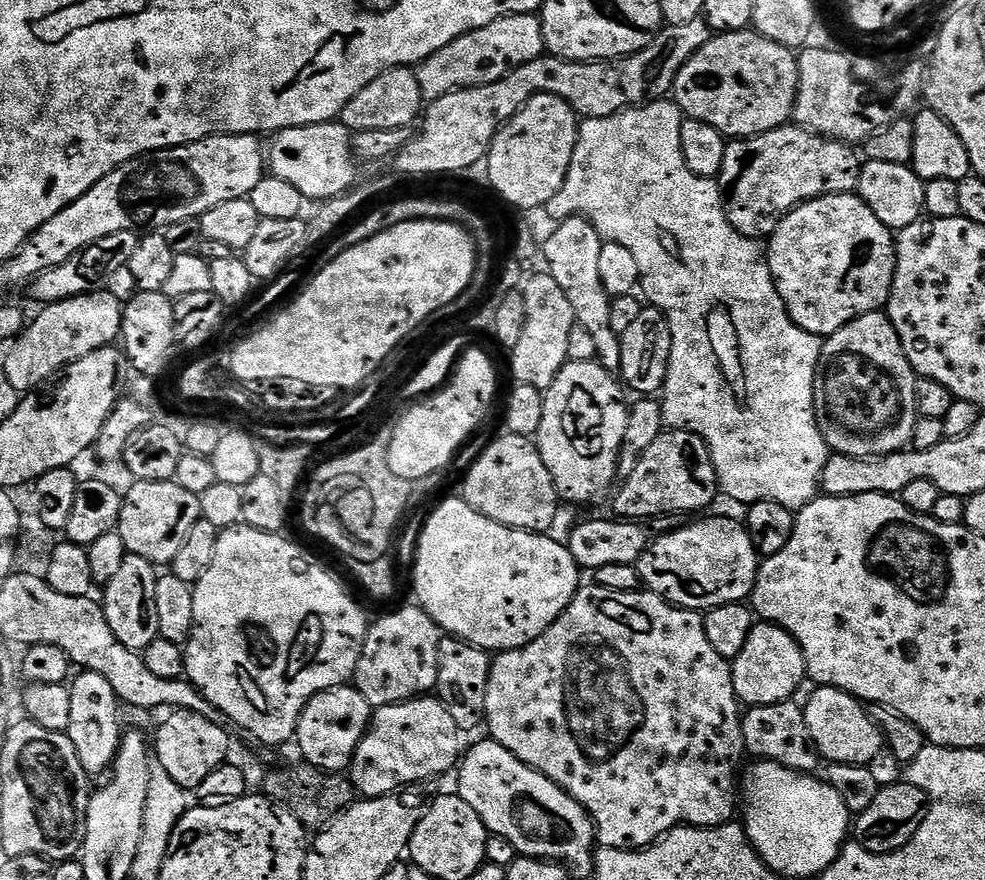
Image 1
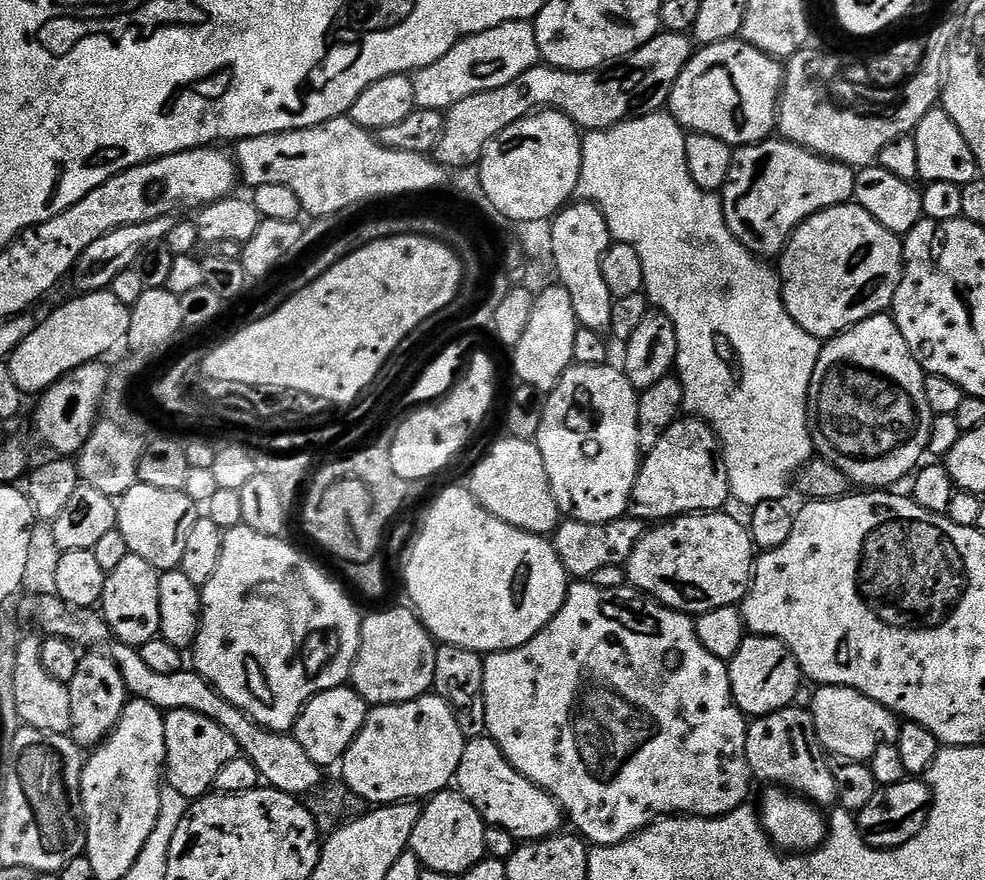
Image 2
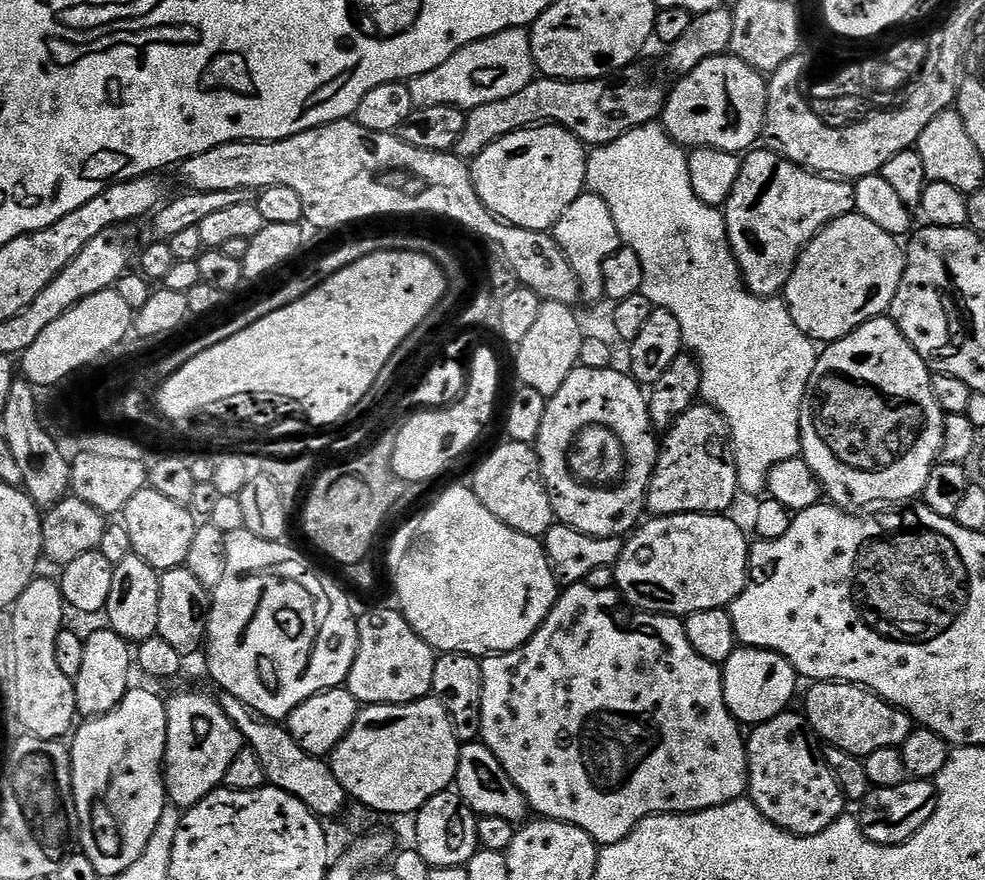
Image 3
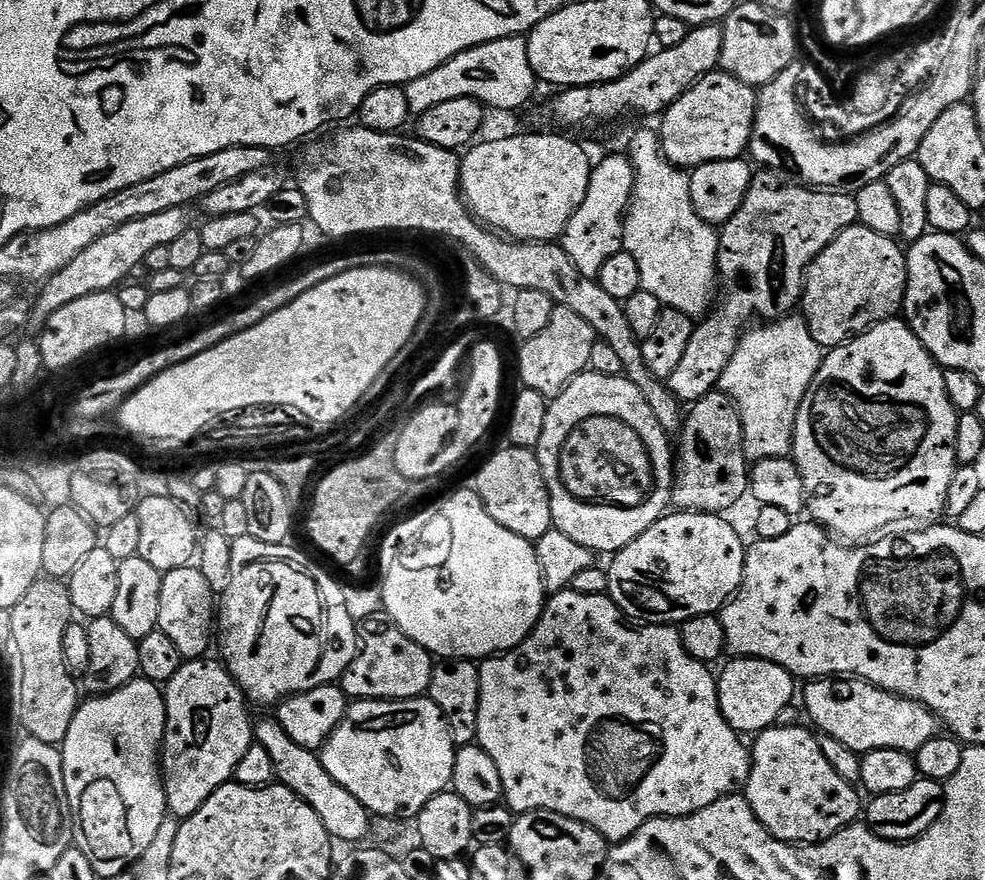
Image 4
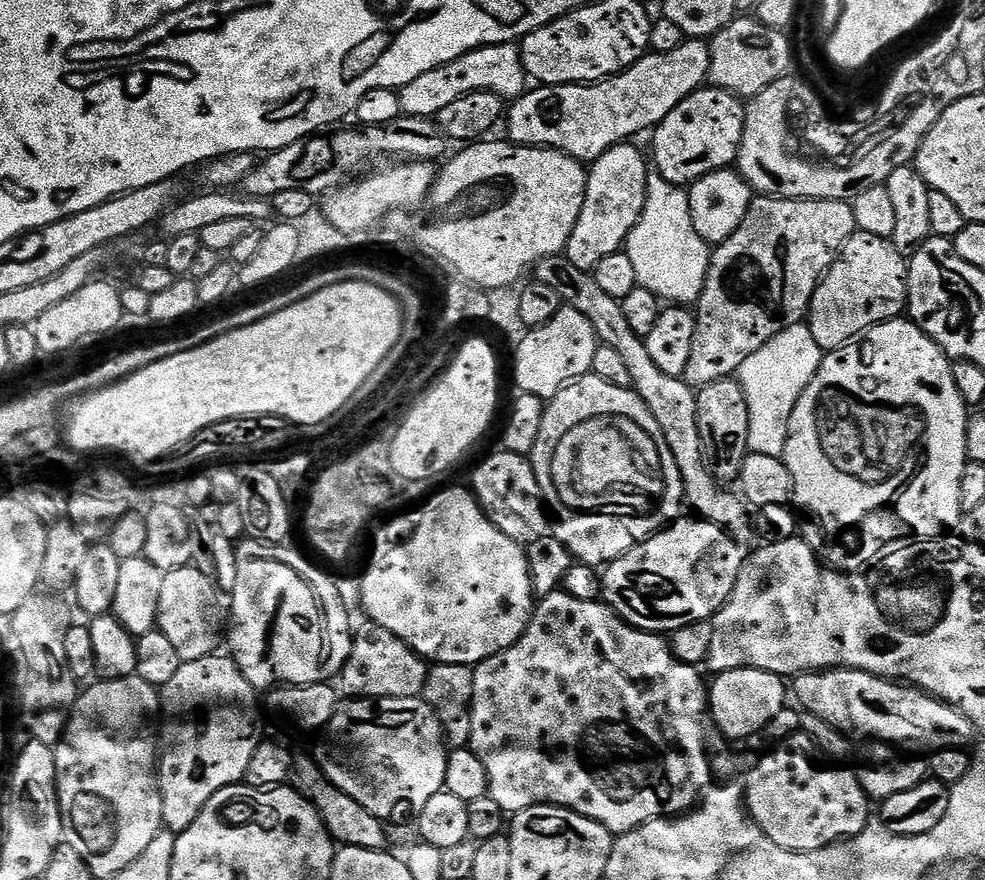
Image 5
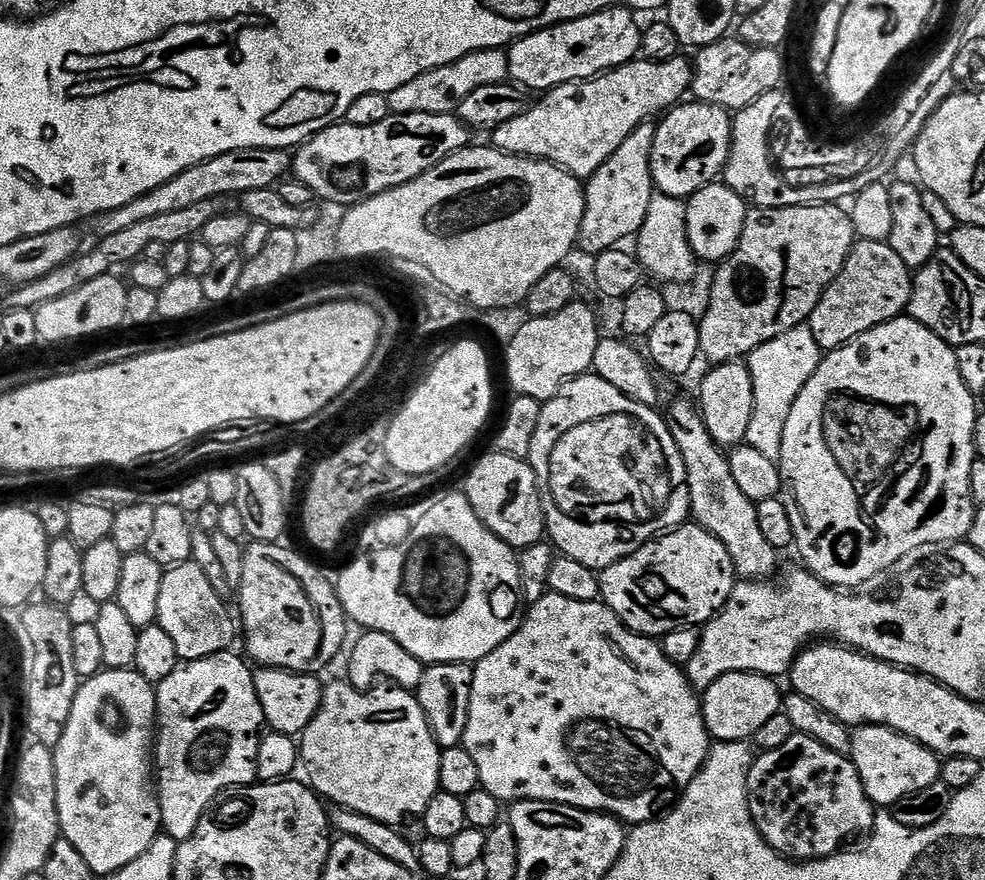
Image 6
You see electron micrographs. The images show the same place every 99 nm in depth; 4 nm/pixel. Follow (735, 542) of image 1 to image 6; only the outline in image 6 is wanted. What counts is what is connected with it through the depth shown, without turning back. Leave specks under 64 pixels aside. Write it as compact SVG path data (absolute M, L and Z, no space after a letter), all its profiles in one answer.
M685 522L679 528L671 529L657 536L655 540L649 540L634 554L603 569L599 578L603 603L607 604L610 610L614 610L614 614L631 632L653 638L663 638L667 632L679 628L694 628L707 624L724 609L738 583L736 568L732 565L726 546L714 533L707 532L695 522Z

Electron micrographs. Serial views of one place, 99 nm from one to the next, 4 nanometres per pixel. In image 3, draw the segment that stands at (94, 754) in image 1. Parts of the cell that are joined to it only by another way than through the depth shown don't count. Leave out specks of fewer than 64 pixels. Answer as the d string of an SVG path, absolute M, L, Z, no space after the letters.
M101 626L97 632L84 636L84 649L86 655L82 658L82 666L74 681L74 694L77 713L81 717L91 718L114 710L114 706L118 706L118 702L122 702L124 695L129 692L128 679L134 673L134 648L112 628Z

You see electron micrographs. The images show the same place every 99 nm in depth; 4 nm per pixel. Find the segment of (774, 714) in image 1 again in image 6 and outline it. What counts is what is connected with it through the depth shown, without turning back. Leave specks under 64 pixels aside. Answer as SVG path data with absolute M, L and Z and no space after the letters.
M792 734L789 740L782 741L777 748L761 756L759 753L753 759L751 768L746 772L746 799L752 820L762 838L780 855L797 862L833 856L847 845L844 844L847 840L871 833L878 823L877 809L866 794L862 778L851 759L834 754L834 750L826 750L826 746L814 738L799 734Z

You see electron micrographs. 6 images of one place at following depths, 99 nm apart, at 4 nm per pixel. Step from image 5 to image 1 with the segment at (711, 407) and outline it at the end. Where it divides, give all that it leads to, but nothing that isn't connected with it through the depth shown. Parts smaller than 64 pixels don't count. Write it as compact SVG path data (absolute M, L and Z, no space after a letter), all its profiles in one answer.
M675 430L661 432L656 441L636 461L634 471L623 477L619 488L615 493L615 515L637 522L651 521L651 516L668 518L673 515L671 512L700 514L708 510L703 508L710 507L716 496L718 497L716 467L710 458L706 442L693 432Z

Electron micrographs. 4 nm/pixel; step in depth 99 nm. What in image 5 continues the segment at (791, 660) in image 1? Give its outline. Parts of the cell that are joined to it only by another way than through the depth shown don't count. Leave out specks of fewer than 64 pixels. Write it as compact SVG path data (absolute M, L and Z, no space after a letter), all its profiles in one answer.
M739 668L719 673L708 690L708 710L721 736L729 741L756 736L784 708L784 684L779 676L757 668Z

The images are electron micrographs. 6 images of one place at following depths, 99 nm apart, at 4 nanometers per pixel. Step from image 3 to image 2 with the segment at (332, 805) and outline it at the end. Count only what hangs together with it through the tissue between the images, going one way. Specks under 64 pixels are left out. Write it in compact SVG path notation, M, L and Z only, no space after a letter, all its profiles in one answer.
M112 642L106 648L107 655L118 666L122 678L128 687L129 697L150 702L150 706L159 708L167 714L174 710L190 710L210 718L210 722L218 722L230 738L234 738L237 749L258 770L261 781L269 788L277 788L297 798L307 797L315 793L321 787L322 769L314 762L310 762L306 750L298 746L295 735L286 732L272 732L268 728L256 724L238 706L226 702L222 694L218 694L216 687L206 678L202 678L195 670L185 670L178 674L158 674L150 670L146 662L142 662L142 654L139 648L131 648L128 644Z

